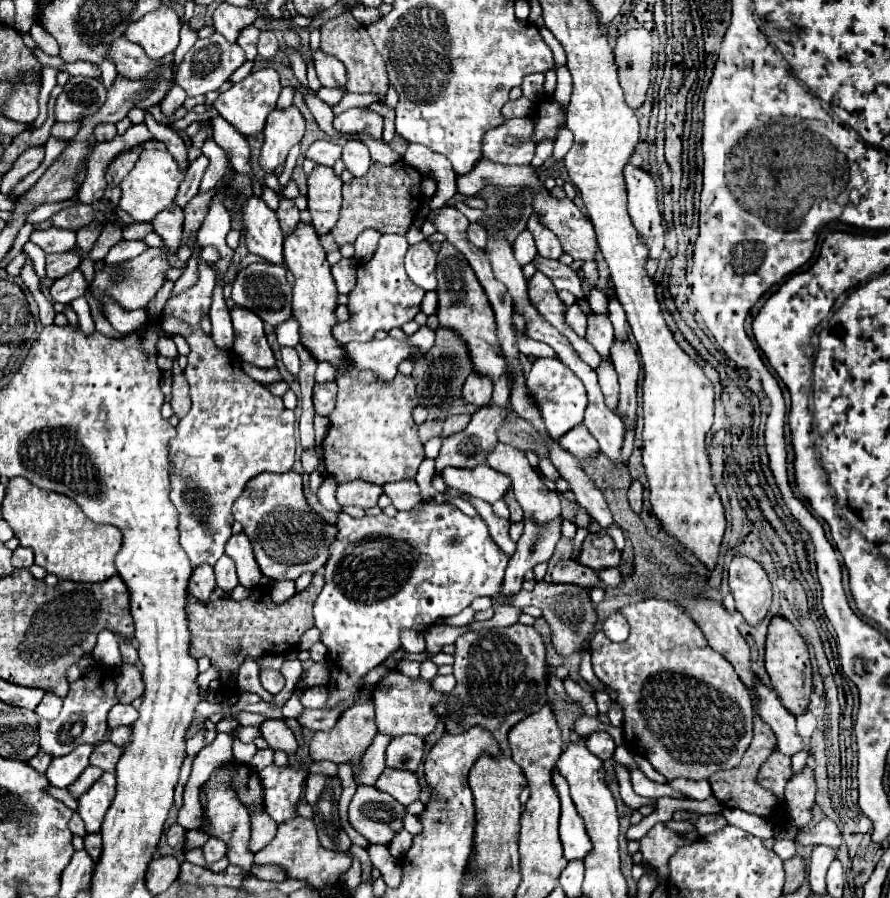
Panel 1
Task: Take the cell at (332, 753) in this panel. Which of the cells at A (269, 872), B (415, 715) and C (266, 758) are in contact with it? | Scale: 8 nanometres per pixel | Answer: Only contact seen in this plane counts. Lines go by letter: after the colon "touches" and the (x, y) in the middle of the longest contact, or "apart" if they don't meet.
A: apart
B: touches (374, 716)
C: apart

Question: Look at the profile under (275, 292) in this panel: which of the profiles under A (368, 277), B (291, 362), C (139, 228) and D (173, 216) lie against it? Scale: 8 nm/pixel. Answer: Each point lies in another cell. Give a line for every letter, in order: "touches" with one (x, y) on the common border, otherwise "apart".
A: apart
B: apart
C: apart
D: apart

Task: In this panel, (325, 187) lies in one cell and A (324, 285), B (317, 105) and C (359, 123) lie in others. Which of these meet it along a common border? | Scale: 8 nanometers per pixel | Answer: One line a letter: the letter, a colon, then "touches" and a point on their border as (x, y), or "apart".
A: touches (315, 229)
B: apart
C: apart

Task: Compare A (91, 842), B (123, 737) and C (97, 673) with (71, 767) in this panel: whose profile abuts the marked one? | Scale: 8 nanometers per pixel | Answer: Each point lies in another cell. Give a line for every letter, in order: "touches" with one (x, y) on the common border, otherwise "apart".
A: apart
B: apart
C: touches (73, 750)

